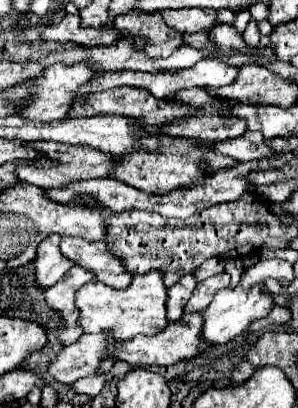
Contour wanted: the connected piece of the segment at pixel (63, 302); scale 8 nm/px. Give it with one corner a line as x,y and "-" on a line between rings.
72,266
60,282
56,282
50,290
44,292
44,300
48,308
52,308
64,324
64,332
60,334
62,346
76,342
82,336
82,328
78,326
78,308
74,306
74,294
80,286
84,286
92,278
94,276
88,270
80,266

